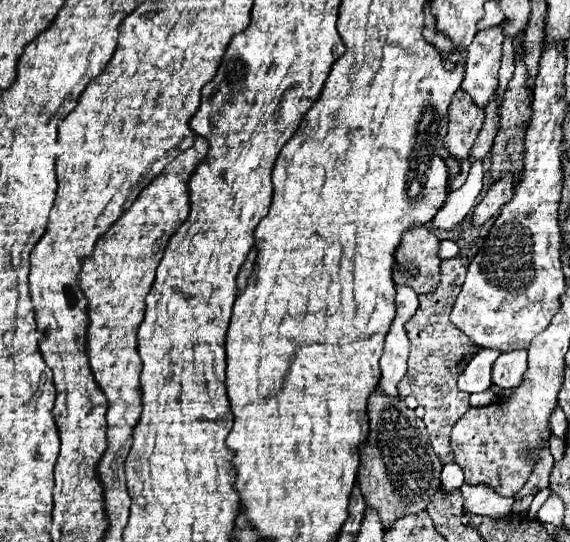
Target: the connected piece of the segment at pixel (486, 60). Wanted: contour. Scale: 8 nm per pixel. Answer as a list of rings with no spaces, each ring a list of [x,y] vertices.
[[[498,25],[498,27],[478,31],[472,45],[468,47],[462,89],[470,93],[474,103],[480,107],[488,105],[492,91],[496,91],[498,87],[502,41],[504,35]]]

